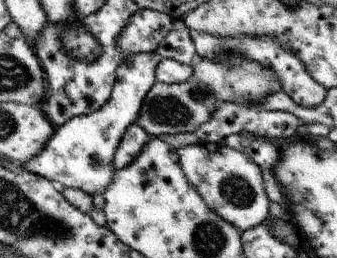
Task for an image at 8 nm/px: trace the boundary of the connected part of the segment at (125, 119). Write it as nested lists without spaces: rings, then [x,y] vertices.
[[[139,52],[131,55],[129,59],[125,59],[125,63],[121,63],[121,67],[117,67],[117,81],[112,95],[108,99],[108,103],[101,107],[101,110],[95,111],[89,115],[79,115],[69,119],[63,126],[59,126],[53,137],[49,139],[49,143],[45,149],[41,151],[37,157],[25,161],[25,163],[17,162],[21,169],[35,173],[39,177],[45,177],[49,181],[54,182],[59,187],[79,189],[87,195],[93,195],[99,192],[101,195],[107,191],[107,187],[113,183],[117,169],[113,167],[113,159],[116,158],[117,147],[121,145],[125,131],[133,124],[137,124],[140,118],[141,110],[147,99],[148,91],[152,89],[155,81],[155,69],[160,58],[156,52]]]

